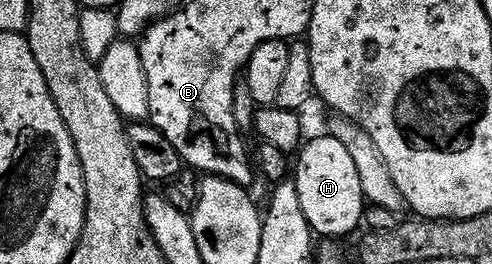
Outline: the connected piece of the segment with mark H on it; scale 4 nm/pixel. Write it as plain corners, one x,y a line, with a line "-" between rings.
321,133
317,139
312,139
299,148
298,154
294,159
294,180
298,193
298,203
301,211
305,215
311,230
320,237
340,237
336,235
348,235
360,223
360,218
364,215
366,200
362,193
362,185
358,181
358,172
354,170
354,161
347,151
346,145
338,141
333,135

